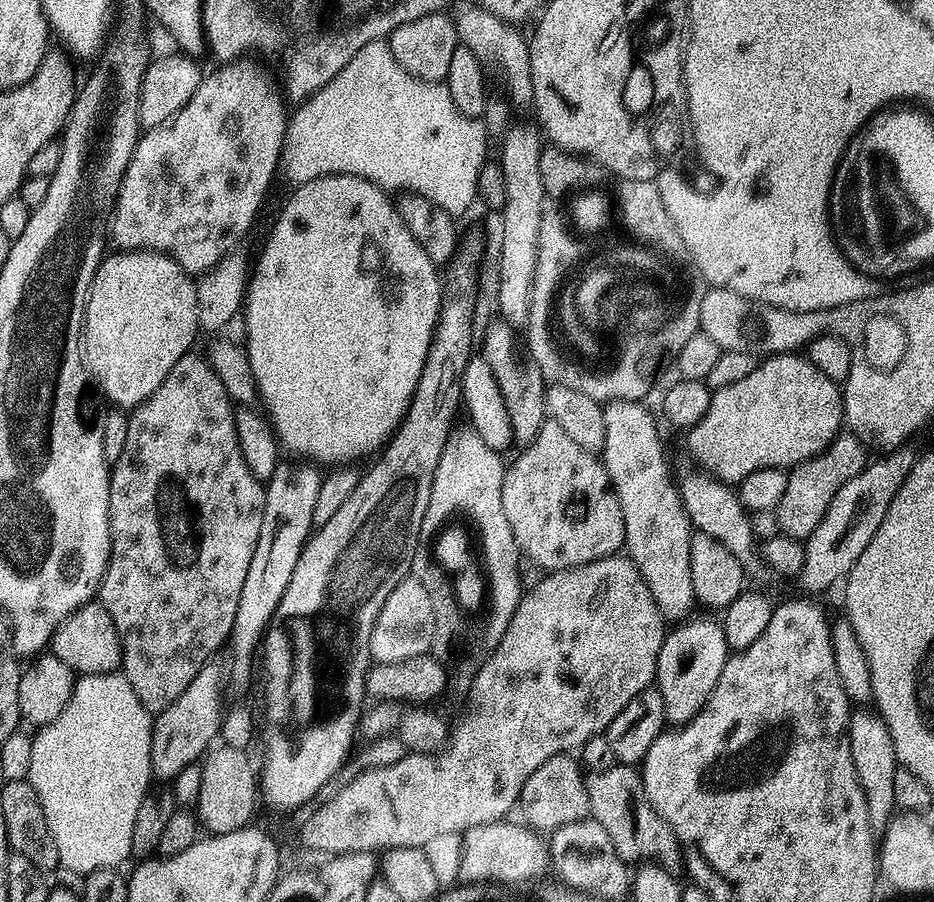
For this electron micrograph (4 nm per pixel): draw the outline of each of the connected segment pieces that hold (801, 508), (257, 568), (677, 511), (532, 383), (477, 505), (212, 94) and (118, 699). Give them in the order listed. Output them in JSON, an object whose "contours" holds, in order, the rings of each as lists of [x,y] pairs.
{"contours":[[[[844,430],[835,436],[824,452],[791,469],[788,472],[786,494],[782,494],[778,506],[774,509],[781,533],[801,542],[807,540],[818,522],[822,522],[826,510],[830,510],[834,494],[838,494],[838,490],[842,490],[842,486],[846,486],[846,482],[850,482],[854,474],[861,472],[869,460],[864,443],[853,432]]],[[[288,458],[277,464],[274,474],[266,482],[262,531],[258,533],[258,546],[254,546],[254,558],[250,558],[250,570],[242,585],[234,626],[229,636],[232,666],[228,668],[228,676],[231,683],[233,680],[236,685],[244,686],[252,676],[254,650],[256,648],[257,651],[261,645],[278,610],[278,602],[282,602],[282,594],[286,594],[286,586],[290,586],[300,552],[314,531],[314,506],[318,502],[318,490],[323,481],[321,469],[315,463]]],[[[614,400],[603,405],[606,418],[606,442],[602,449],[602,463],[608,472],[608,482],[622,506],[624,523],[624,548],[629,560],[638,566],[638,574],[650,586],[650,594],[658,606],[660,615],[668,622],[683,622],[693,615],[698,601],[694,594],[694,582],[690,579],[690,542],[693,527],[682,506],[680,489],[674,472],[668,469],[668,456],[660,441],[660,428],[647,408],[647,403],[634,400]]],[[[495,318],[484,328],[484,348],[482,354],[494,370],[494,379],[498,382],[498,390],[502,390],[502,399],[506,402],[506,410],[510,414],[510,430],[513,441],[517,445],[527,446],[542,430],[544,421],[549,419],[546,406],[546,394],[549,385],[542,378],[542,370],[531,358],[520,357],[516,349],[517,329],[503,318]]],[[[470,426],[457,427],[453,429],[451,435],[448,436],[446,447],[442,452],[442,458],[439,459],[438,468],[435,470],[434,485],[431,487],[430,503],[426,510],[426,517],[422,520],[422,529],[419,530],[419,546],[414,554],[414,562],[412,568],[420,568],[426,570],[422,572],[416,580],[420,581],[425,587],[426,594],[430,597],[430,602],[434,607],[440,608],[440,592],[449,593],[448,578],[441,569],[430,566],[429,548],[433,545],[434,539],[438,535],[440,529],[449,521],[448,518],[456,512],[464,512],[480,525],[480,534],[482,536],[482,560],[486,567],[486,585],[487,585],[487,604],[486,610],[494,610],[498,612],[494,628],[490,632],[490,640],[486,643],[489,649],[496,648],[498,642],[506,632],[510,618],[513,616],[514,610],[520,604],[520,599],[524,593],[524,585],[520,582],[520,574],[518,572],[519,564],[522,564],[522,553],[514,541],[513,530],[510,529],[510,522],[506,519],[506,512],[502,507],[502,482],[504,481],[505,463],[501,459],[503,457],[493,451],[493,449],[478,437]]],[[[241,58],[231,62],[223,63],[217,72],[212,72],[203,77],[198,86],[198,90],[194,94],[194,98],[190,98],[190,102],[186,106],[182,106],[182,110],[178,110],[178,114],[163,124],[161,128],[147,129],[141,135],[140,141],[136,144],[134,154],[130,158],[130,166],[126,170],[126,174],[120,183],[120,193],[110,209],[110,217],[112,216],[112,236],[110,232],[110,240],[117,245],[120,250],[147,250],[149,252],[164,252],[166,255],[178,262],[178,266],[182,266],[185,272],[189,274],[203,274],[209,272],[224,255],[233,251],[237,247],[236,244],[248,231],[252,228],[252,223],[256,220],[256,215],[260,212],[260,207],[264,204],[264,195],[268,192],[268,187],[272,184],[272,175],[277,175],[278,165],[280,162],[280,151],[284,149],[284,132],[288,128],[289,113],[284,112],[285,97],[282,95],[281,89],[272,81],[272,76],[264,68],[259,68],[255,64],[257,61],[252,58]]],[[[117,670],[106,674],[90,674],[80,676],[76,681],[74,690],[70,694],[70,702],[66,702],[66,710],[54,718],[44,728],[39,729],[32,737],[32,749],[30,750],[30,770],[28,771],[28,783],[34,786],[38,794],[38,802],[42,802],[42,814],[46,814],[46,826],[50,826],[50,834],[54,838],[54,846],[58,846],[58,858],[60,868],[68,872],[80,872],[87,874],[103,868],[121,867],[124,859],[132,856],[132,835],[134,834],[134,818],[138,818],[138,806],[142,806],[142,798],[147,796],[150,785],[153,783],[152,759],[150,758],[150,738],[152,737],[152,722],[154,716],[138,702],[138,694],[134,694],[134,686],[125,678],[123,671]]]]}

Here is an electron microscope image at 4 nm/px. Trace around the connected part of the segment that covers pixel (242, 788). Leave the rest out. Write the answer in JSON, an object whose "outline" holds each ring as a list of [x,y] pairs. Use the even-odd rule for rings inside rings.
{"outline":[[[216,746],[202,763],[202,790],[194,805],[198,820],[209,833],[221,836],[239,828],[249,827],[252,811],[258,804],[258,772],[252,768],[249,753],[243,748]]]}

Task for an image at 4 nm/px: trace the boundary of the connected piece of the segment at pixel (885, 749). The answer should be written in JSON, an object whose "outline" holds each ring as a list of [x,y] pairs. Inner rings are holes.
{"outline":[[[868,710],[853,711],[848,717],[850,758],[854,758],[854,774],[858,774],[862,794],[866,794],[866,814],[870,814],[870,826],[873,832],[880,834],[897,811],[894,802],[894,774],[898,761],[894,750],[894,738],[890,738],[890,730],[884,719],[875,711],[864,711]]]}

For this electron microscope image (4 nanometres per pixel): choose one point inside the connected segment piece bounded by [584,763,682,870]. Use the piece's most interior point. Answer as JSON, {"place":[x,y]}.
{"place":[617,800]}

